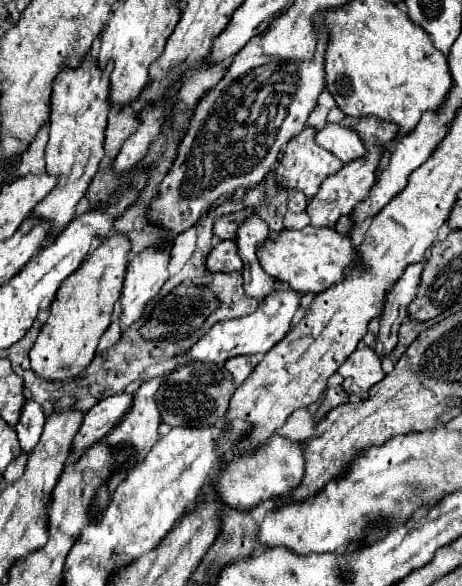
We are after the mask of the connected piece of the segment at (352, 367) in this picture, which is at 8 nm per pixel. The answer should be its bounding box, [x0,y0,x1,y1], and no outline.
[338,348,382,398]

